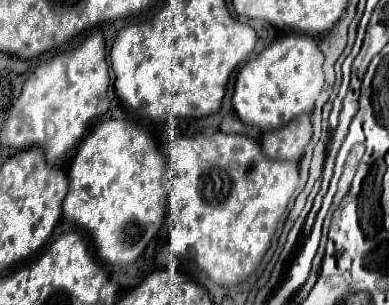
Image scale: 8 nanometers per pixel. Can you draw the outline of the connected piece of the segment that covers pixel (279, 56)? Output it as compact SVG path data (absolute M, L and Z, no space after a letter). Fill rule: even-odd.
M284 35L272 41L256 59L248 61L236 75L232 105L242 123L270 131L286 125L300 113L310 113L324 87L324 55L318 41L308 35Z

